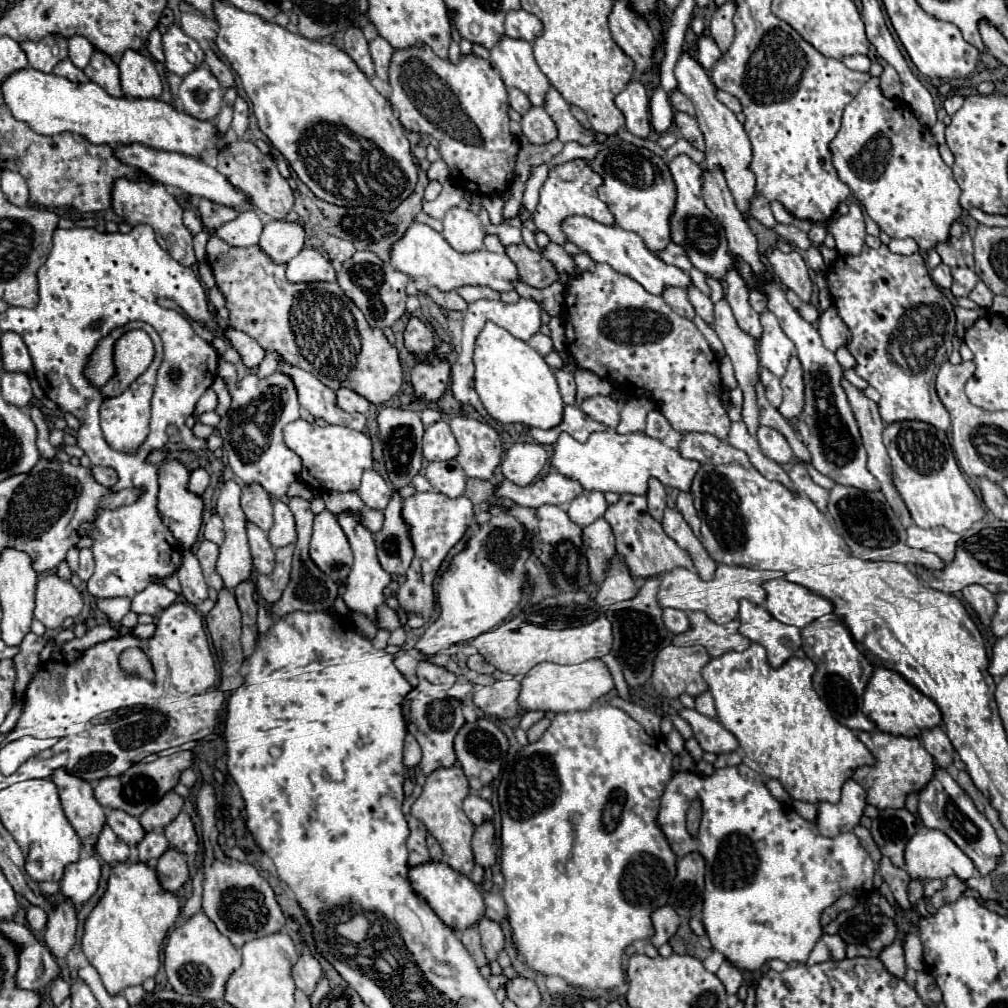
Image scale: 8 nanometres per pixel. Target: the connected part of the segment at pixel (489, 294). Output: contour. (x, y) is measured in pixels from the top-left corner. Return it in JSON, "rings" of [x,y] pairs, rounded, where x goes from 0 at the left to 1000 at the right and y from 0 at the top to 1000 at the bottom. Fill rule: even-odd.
{"rings":[[[457,284],[455,288],[453,288],[459,296],[461,296],[461,300],[473,300],[473,298],[495,298],[495,290],[491,290],[491,288],[487,288],[487,286],[481,286],[481,284]]]}

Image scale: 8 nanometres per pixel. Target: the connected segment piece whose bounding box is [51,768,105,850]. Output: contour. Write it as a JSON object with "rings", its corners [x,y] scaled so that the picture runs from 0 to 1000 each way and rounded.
{"rings":[[[57,762],[51,774],[59,784],[66,813],[70,815],[82,837],[92,843],[96,827],[104,817],[104,806],[102,800],[94,794],[90,778],[82,772],[68,768],[64,762]]]}

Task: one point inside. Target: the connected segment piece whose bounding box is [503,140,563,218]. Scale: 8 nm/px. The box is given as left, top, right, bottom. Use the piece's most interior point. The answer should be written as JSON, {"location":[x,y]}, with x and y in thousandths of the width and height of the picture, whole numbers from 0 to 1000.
{"location":[526,155]}

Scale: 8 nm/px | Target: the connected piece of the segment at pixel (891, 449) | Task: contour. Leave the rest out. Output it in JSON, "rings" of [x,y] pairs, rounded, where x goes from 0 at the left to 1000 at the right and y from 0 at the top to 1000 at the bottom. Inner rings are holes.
{"rings":[[[888,419],[878,423],[876,438],[884,452],[886,478],[912,524],[938,522],[943,528],[957,528],[977,512],[971,494],[947,458],[941,435],[936,427],[918,419]]]}

